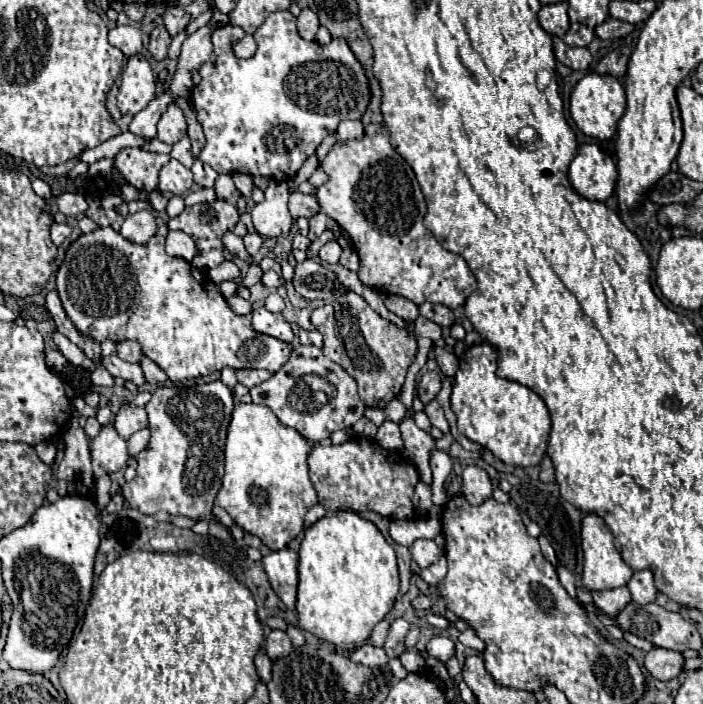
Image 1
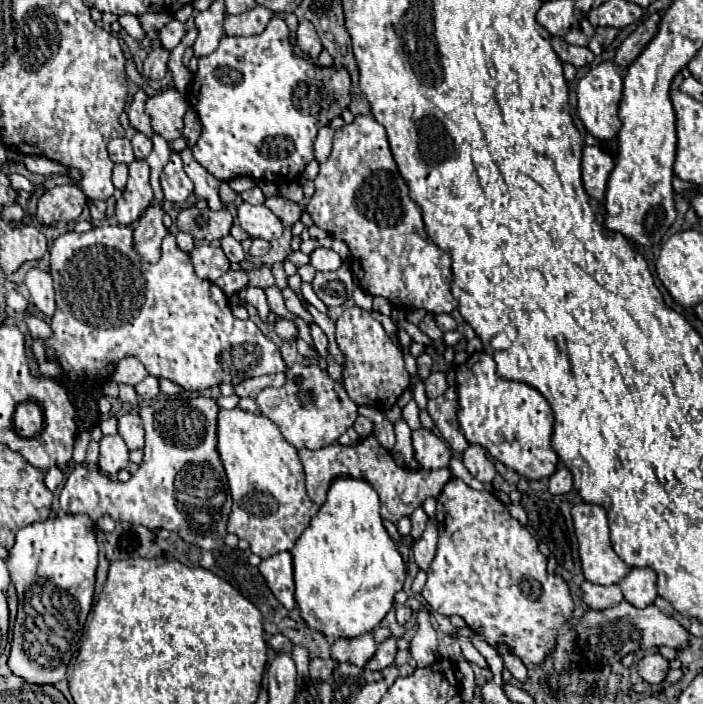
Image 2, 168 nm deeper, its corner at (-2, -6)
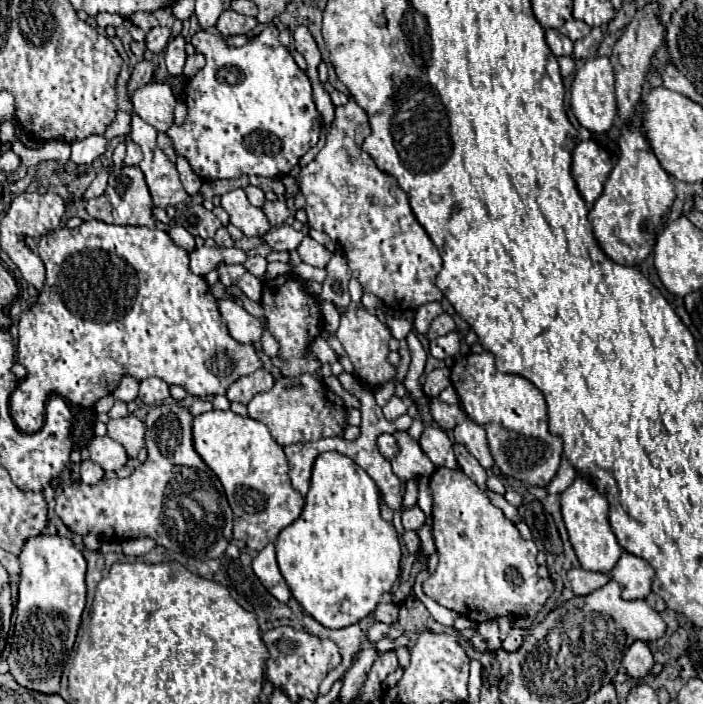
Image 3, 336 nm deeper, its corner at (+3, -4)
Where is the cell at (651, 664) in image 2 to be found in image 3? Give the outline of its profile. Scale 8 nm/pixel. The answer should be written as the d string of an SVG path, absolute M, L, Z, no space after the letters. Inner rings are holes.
M634 642L628 652L624 654L624 660L622 660L622 666L626 668L626 672L632 676L632 678L644 678L652 666L654 666L654 658L652 658L652 652L648 648L646 642Z

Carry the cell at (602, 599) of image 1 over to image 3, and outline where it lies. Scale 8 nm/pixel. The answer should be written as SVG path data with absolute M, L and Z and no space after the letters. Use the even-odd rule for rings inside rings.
M572 568L568 572L568 580L570 580L576 596L588 596L594 590L602 588L610 580L610 576L600 574L600 572L586 572L582 568Z

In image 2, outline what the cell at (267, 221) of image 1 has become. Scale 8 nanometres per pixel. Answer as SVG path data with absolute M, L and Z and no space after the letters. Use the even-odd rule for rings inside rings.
M243 202L237 206L237 220L251 238L275 240L283 232L281 220L267 206L253 206L249 202Z

